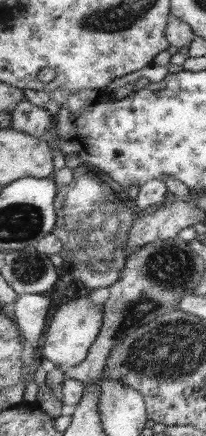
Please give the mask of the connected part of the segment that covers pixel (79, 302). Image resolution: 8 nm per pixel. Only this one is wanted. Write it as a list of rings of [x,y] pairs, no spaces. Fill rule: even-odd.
[[[83,295],[70,300],[54,313],[50,324],[48,324],[44,344],[40,350],[43,359],[48,359],[54,365],[60,365],[63,369],[76,367],[84,359],[87,359],[104,323],[104,311],[100,310],[100,307],[89,298],[88,295]]]

